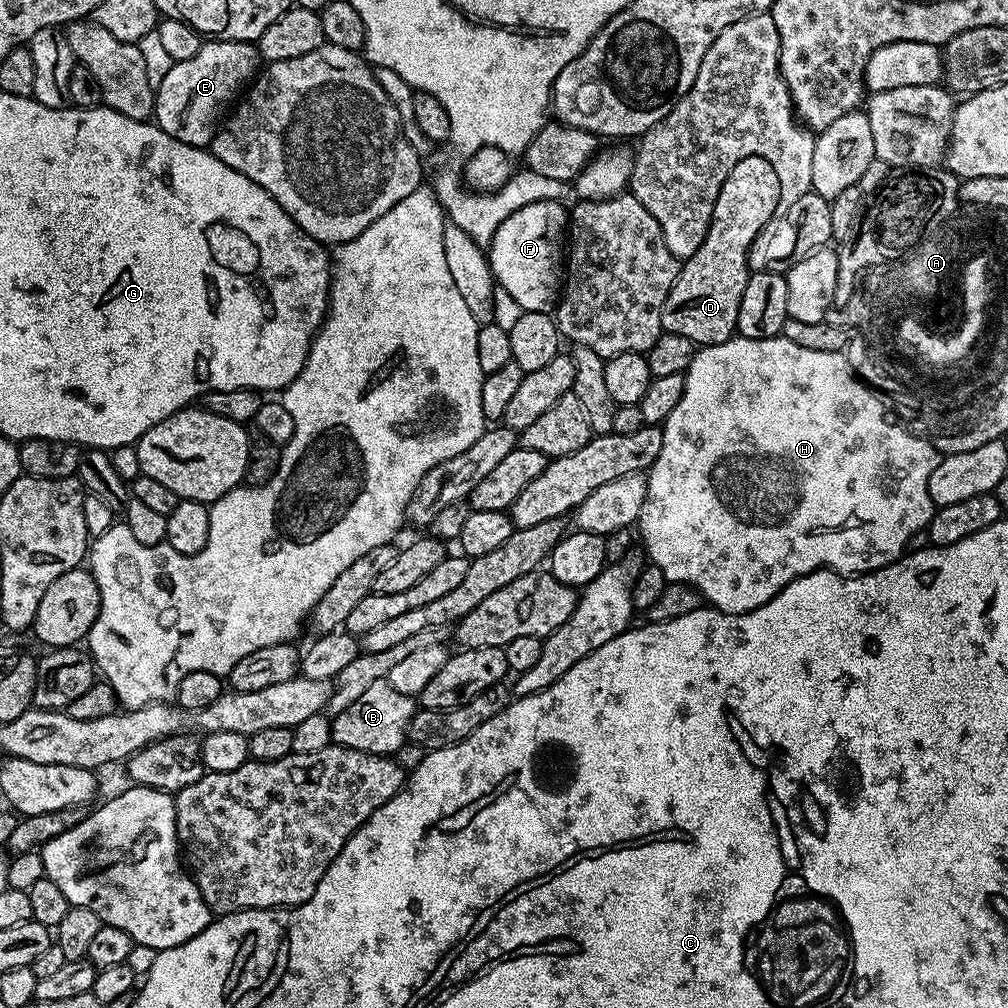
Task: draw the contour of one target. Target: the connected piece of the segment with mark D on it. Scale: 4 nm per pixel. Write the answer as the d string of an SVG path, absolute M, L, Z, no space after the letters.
M761 156L742 158L730 170L714 202L712 221L708 223L702 246L680 265L680 273L662 310L661 329L683 334L697 346L721 344L732 339L738 322L738 306L750 275L748 252L754 238L772 220L780 201L778 170Z

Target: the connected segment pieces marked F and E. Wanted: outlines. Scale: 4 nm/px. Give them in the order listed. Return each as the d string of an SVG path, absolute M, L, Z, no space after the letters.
M559 199L532 200L530 206L514 210L514 214L510 214L510 218L506 218L502 226L498 226L491 244L486 248L495 283L504 287L506 293L526 312L551 313L562 288L570 212L560 203Z
M212 38L201 43L194 58L175 61L170 74L166 74L154 89L154 123L166 130L170 138L178 138L178 142L186 142L195 148L208 148L226 113L255 81L261 64L257 45L247 40Z

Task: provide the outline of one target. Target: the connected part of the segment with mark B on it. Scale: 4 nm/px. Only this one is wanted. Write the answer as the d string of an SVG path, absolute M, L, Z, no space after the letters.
M379 680L370 686L366 686L366 691L351 706L346 706L346 710L335 713L331 717L332 743L340 744L350 750L362 750L371 756L391 757L408 740L408 727L417 711L417 697L398 694L398 690L394 690L394 686L390 686L387 680Z

